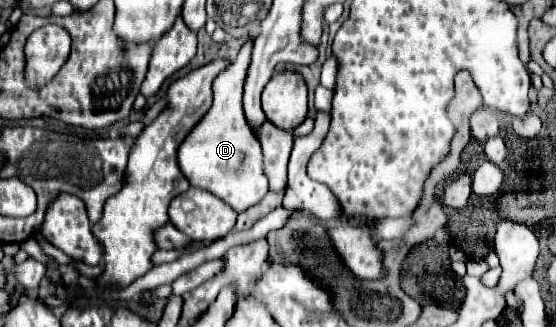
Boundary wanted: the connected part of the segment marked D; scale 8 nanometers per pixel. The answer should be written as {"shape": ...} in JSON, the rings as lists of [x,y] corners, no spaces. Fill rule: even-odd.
{"shape":[[[251,34],[249,40],[239,50],[237,58],[227,66],[213,82],[213,106],[205,114],[205,118],[189,132],[185,142],[179,148],[179,166],[189,180],[193,188],[207,190],[233,206],[237,212],[245,212],[247,208],[259,204],[263,196],[267,194],[267,178],[263,174],[261,166],[261,146],[255,134],[249,130],[249,124],[243,116],[241,108],[241,96],[243,96],[243,84],[245,74],[251,62],[251,50],[253,50],[253,38],[257,34]]]}

